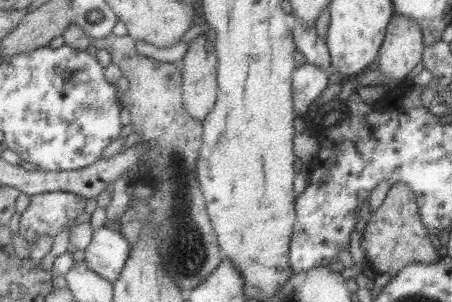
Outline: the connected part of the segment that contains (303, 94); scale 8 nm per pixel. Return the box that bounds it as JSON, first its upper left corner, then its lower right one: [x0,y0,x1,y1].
[292,63,328,117]

